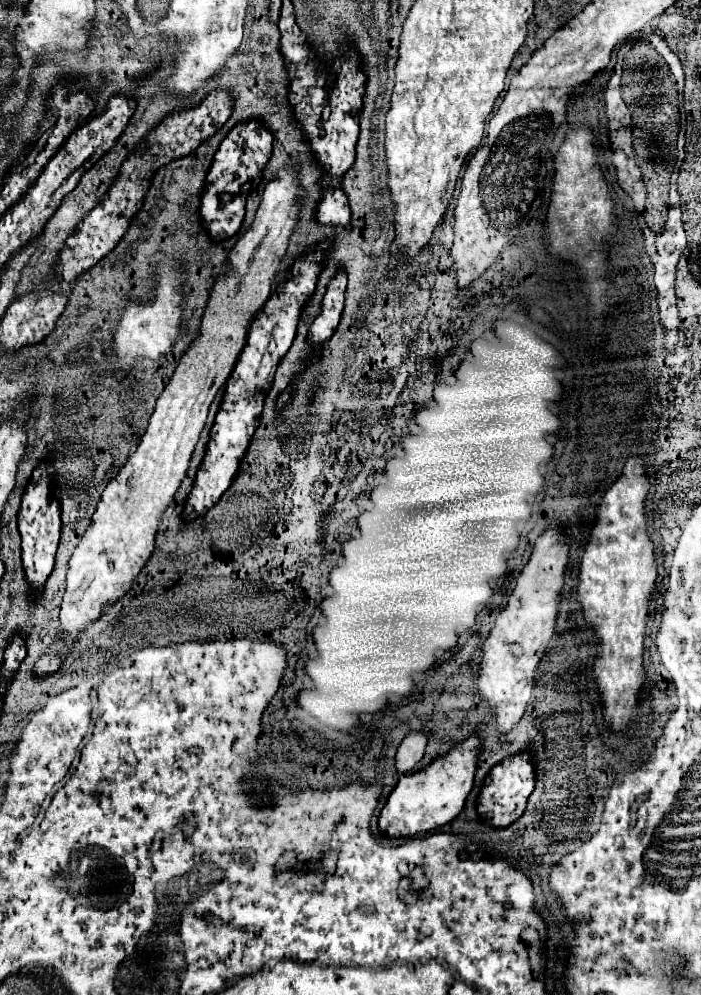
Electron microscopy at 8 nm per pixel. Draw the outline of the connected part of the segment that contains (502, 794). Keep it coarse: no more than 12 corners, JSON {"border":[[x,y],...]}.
{"border":[[530,753],[514,755],[486,775],[476,811],[508,827],[534,789]]}

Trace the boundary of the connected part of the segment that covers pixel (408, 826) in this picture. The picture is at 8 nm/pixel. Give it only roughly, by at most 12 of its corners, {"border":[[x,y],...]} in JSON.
{"border":[[472,735],[402,775],[378,817],[394,839],[456,819],[474,783]]}

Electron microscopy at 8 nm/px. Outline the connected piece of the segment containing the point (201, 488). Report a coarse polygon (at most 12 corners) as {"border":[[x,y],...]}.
{"border":[[324,247],[298,259],[254,319],[184,515],[230,487]]}

